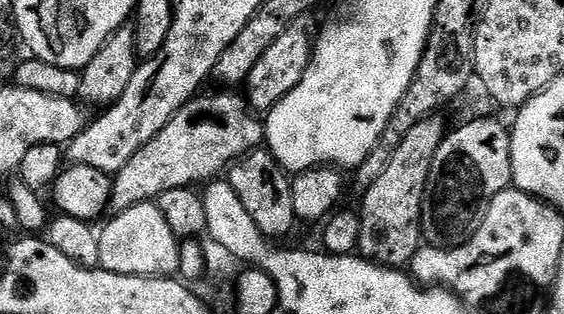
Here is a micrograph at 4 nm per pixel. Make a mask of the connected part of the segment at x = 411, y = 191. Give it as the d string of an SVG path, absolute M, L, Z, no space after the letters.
M435 114L416 122L390 153L388 166L384 166L380 178L361 193L358 252L371 264L398 270L409 265L418 249L423 247L421 219L426 183L432 170L432 158L436 158L436 150L440 150L448 131L448 125L440 117Z

